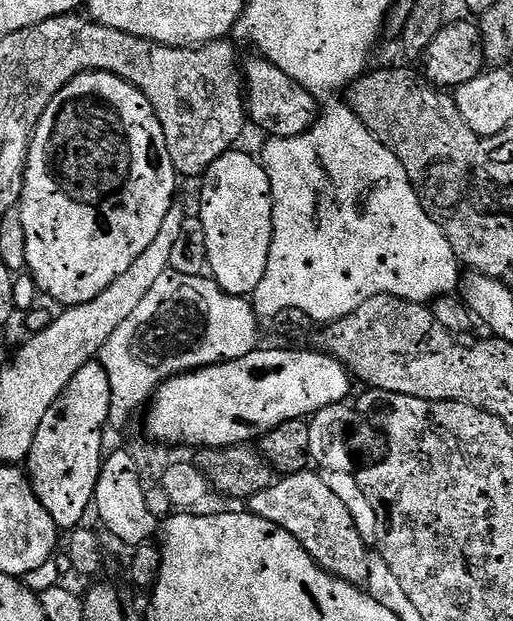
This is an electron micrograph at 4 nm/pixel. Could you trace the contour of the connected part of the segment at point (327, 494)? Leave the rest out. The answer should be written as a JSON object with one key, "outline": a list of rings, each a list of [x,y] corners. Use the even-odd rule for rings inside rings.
{"outline":[[[305,470],[292,476],[280,476],[266,490],[254,494],[247,501],[246,508],[258,518],[266,518],[266,522],[274,522],[274,526],[294,534],[306,554],[310,554],[316,565],[330,575],[357,586],[367,581],[369,545],[362,542],[362,534],[358,534],[358,526],[354,526],[350,510],[346,510],[346,505],[334,495],[334,490],[326,486],[323,475]]]}

